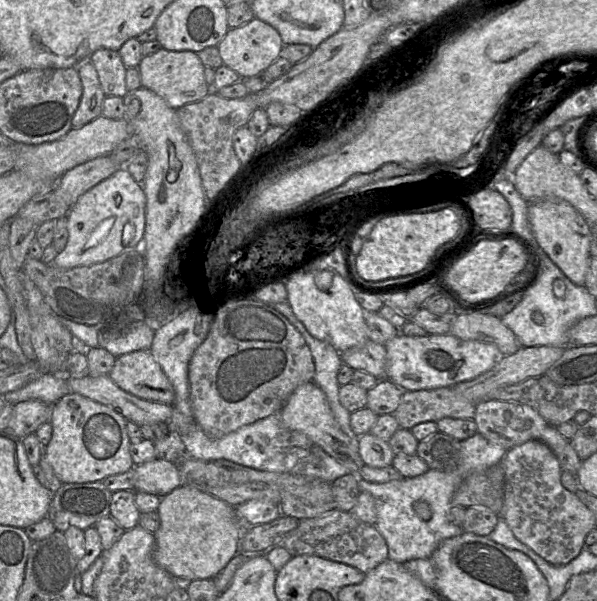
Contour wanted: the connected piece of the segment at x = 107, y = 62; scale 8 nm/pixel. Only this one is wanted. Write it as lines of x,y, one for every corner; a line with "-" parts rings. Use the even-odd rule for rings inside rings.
100,48
92,53
90,62
95,67
105,96
124,97
128,92
124,65
118,51

